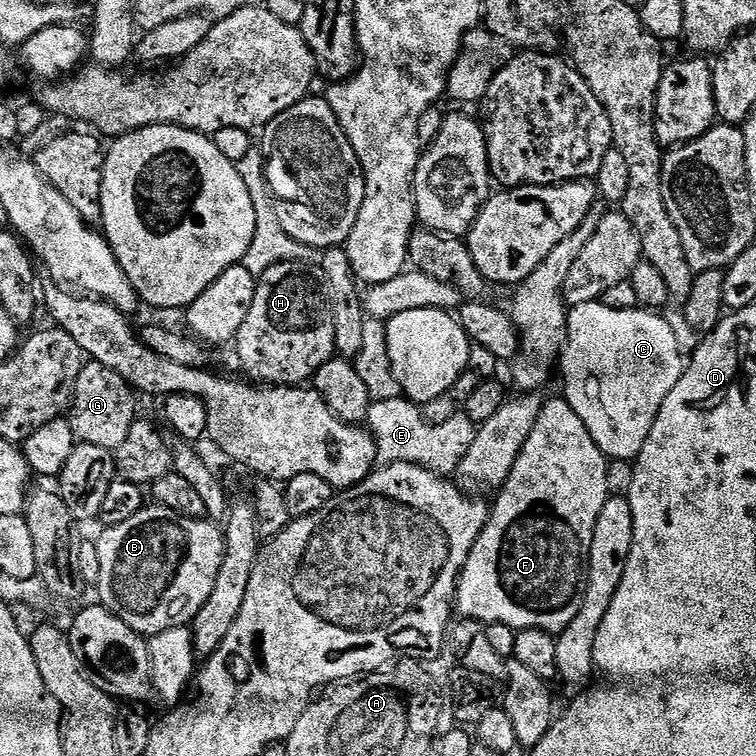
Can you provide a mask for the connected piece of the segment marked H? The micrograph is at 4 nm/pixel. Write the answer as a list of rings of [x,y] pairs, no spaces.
[[[283,260],[270,266],[257,279],[250,314],[246,314],[246,322],[242,322],[242,330],[238,330],[234,341],[240,368],[249,376],[245,376],[249,381],[264,386],[304,386],[325,362],[337,355],[331,298],[327,296],[325,281],[320,280],[312,267],[303,260]]]

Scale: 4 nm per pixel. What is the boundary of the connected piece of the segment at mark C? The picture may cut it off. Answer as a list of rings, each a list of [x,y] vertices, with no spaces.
[[[602,300],[578,303],[568,311],[567,342],[561,356],[563,399],[582,419],[590,436],[609,459],[631,460],[640,455],[660,413],[662,402],[681,380],[686,358],[678,350],[674,331],[663,315],[639,307],[613,310]]]

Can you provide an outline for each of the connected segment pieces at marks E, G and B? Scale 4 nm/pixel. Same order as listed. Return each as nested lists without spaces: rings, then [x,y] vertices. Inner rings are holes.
[[[397,397],[377,399],[368,408],[366,424],[376,440],[377,463],[382,466],[395,463],[416,464],[437,475],[450,476],[457,473],[466,451],[473,445],[477,425],[467,416],[430,424],[424,420],[419,405],[405,397]]]
[[[88,362],[85,363],[82,374],[78,374],[72,405],[67,410],[66,419],[70,422],[79,443],[114,450],[122,446],[126,434],[130,434],[130,426],[134,426],[138,419],[136,399],[137,393],[126,382],[126,378],[122,378],[122,374],[114,374],[110,366]]]
[[[145,506],[126,522],[107,525],[98,536],[98,566],[100,567],[99,603],[122,618],[130,630],[142,637],[162,634],[167,628],[191,625],[192,619],[206,606],[210,590],[218,578],[218,569],[224,557],[224,534],[219,523],[207,518],[183,516],[169,508]]]

